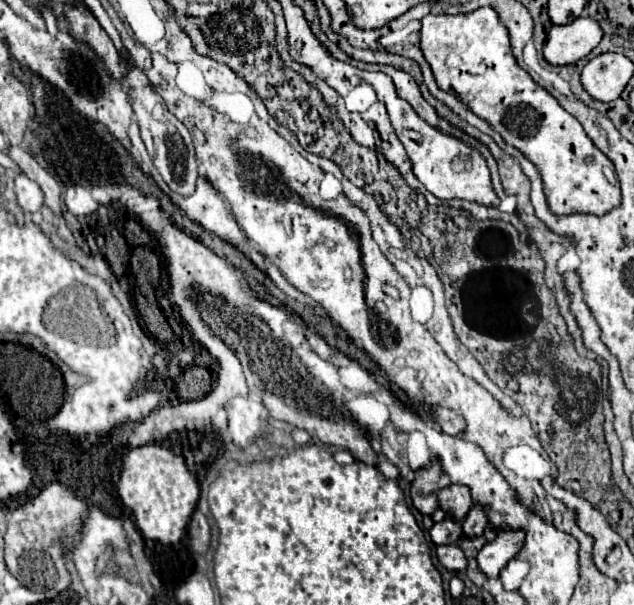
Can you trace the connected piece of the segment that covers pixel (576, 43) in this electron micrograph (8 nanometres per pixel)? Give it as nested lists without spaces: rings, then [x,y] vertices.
[[[576,18],[566,26],[552,26],[544,42],[544,60],[554,66],[574,64],[588,56],[602,40],[602,30],[592,18]]]

